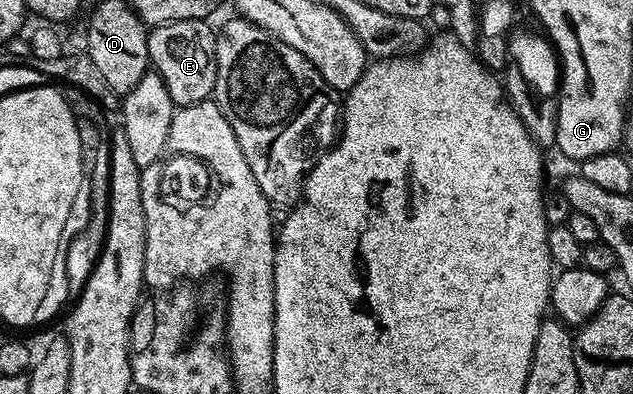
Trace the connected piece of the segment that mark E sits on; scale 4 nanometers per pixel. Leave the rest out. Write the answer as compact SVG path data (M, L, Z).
M205 19L172 21L147 34L150 63L168 87L168 97L172 97L175 108L205 103L214 94L218 41L215 28L210 28L210 25Z

